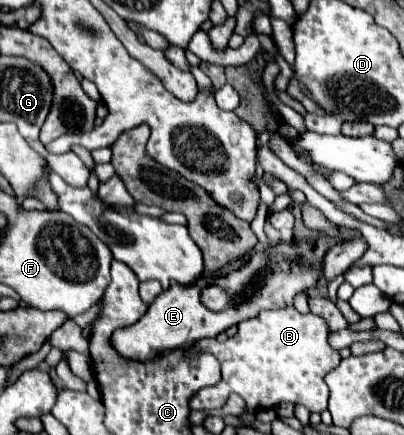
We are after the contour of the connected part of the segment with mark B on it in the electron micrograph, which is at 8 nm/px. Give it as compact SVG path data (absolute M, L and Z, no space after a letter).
M285 308L285 310L265 310L257 318L241 322L237 334L231 336L225 342L217 342L215 338L199 340L195 344L195 350L205 350L205 352L211 352L211 354L219 356L223 378L213 388L203 388L201 392L197 392L191 400L191 408L193 410L219 410L219 408L223 408L229 394L235 392L235 394L245 398L249 410L275 408L283 402L301 404L309 412L327 410L329 390L327 390L327 384L325 384L323 378L325 378L327 372L331 372L341 362L339 350L331 348L327 338L329 338L329 326L321 316L315 316L315 314L305 314L303 316L295 308Z

